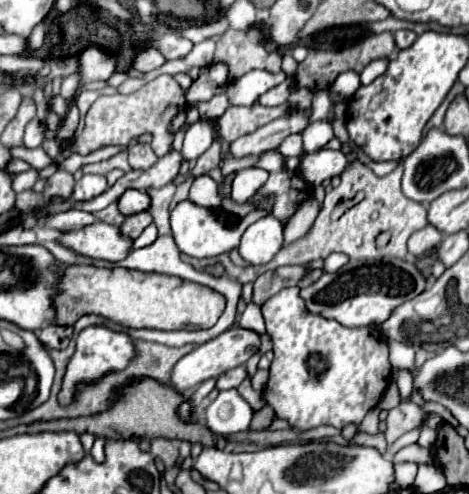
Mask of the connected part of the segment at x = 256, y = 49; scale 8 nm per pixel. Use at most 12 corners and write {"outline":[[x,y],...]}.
{"outline":[[260,27],[228,29],[214,61],[230,79],[252,69],[278,73],[282,57],[266,51]]}

